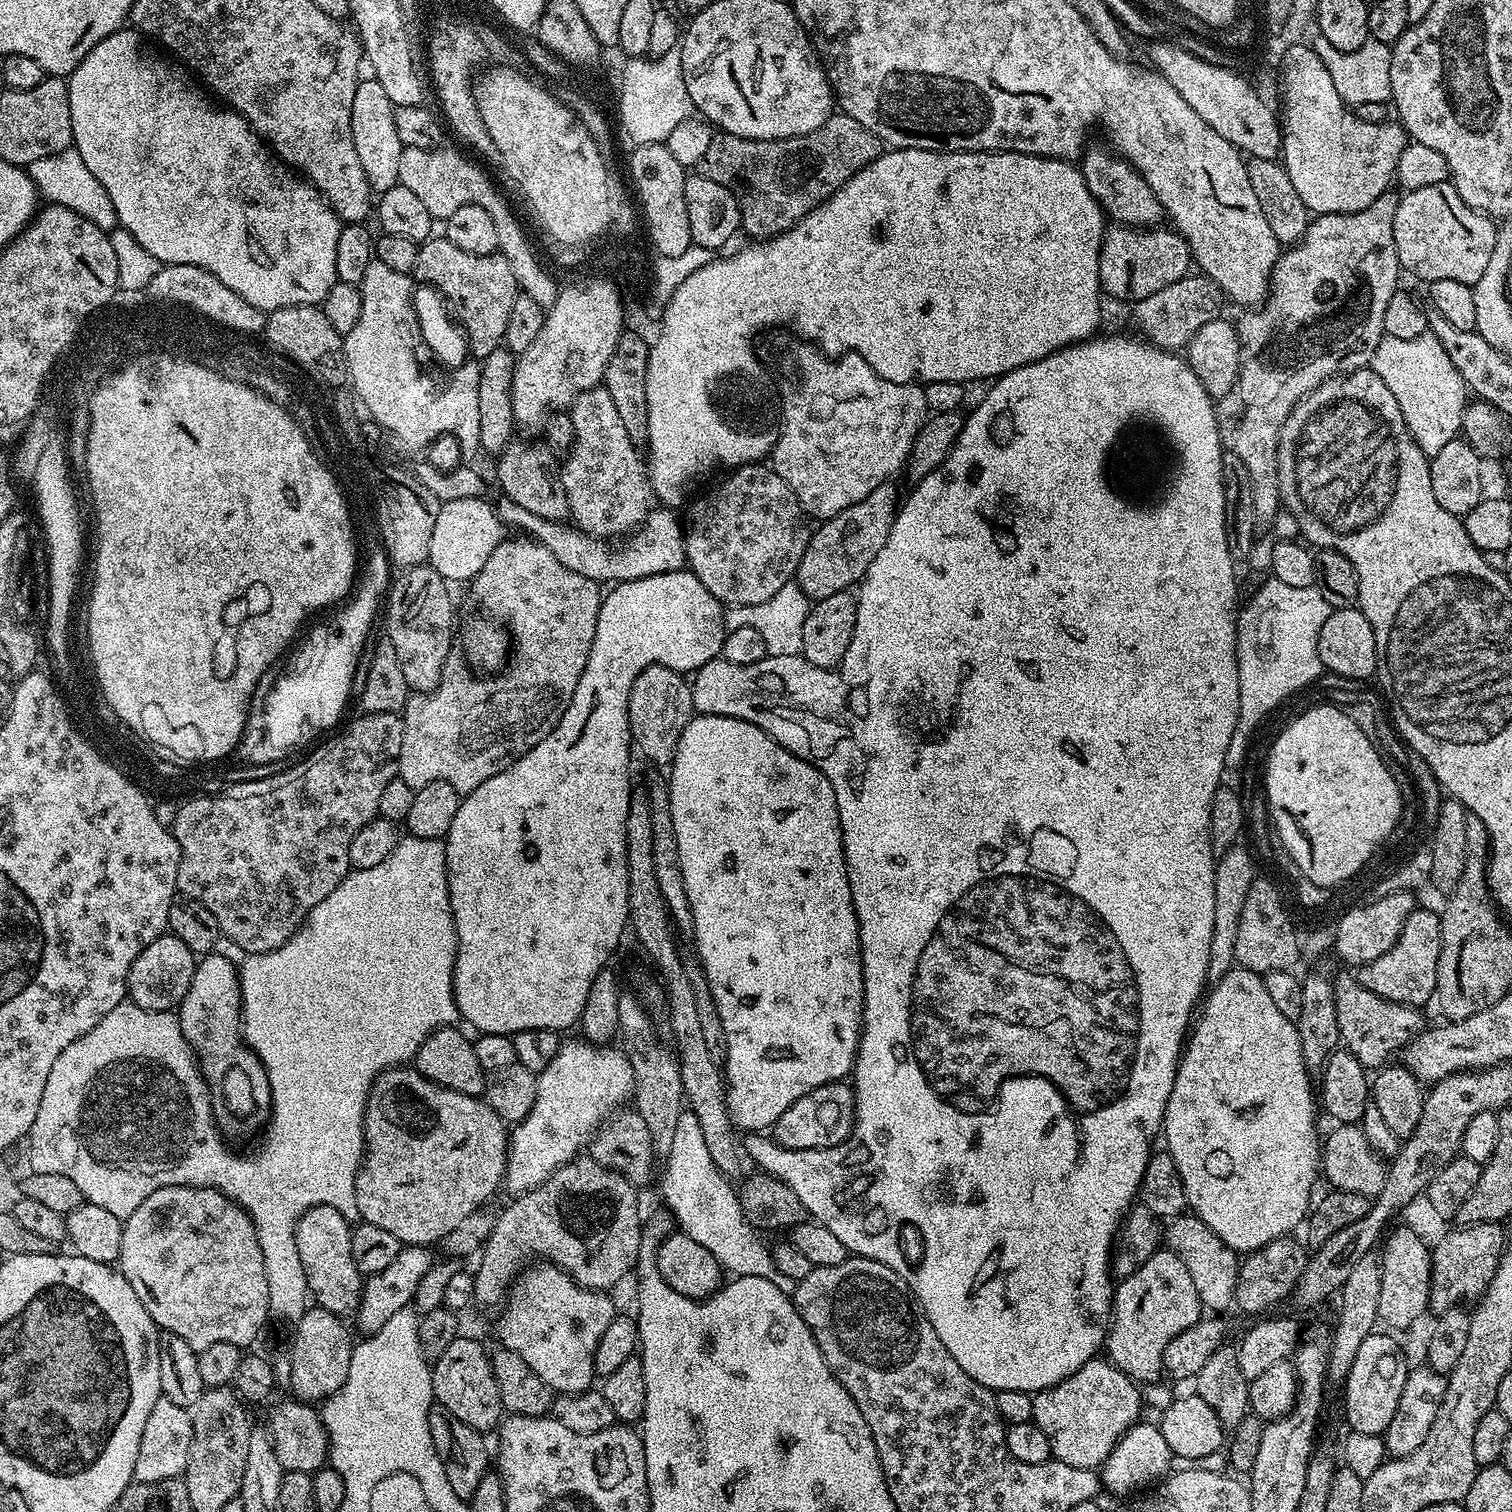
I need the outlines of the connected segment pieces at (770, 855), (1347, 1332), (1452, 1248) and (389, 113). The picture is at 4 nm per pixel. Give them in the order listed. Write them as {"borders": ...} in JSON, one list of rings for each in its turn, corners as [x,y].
{"borders":[[[[730,716],[715,717],[714,724],[720,728],[689,726],[686,730],[682,730],[682,738],[678,738],[676,753],[670,765],[672,773],[666,776],[668,801],[670,802],[670,818],[674,818],[674,838],[678,838],[678,862],[682,862],[682,882],[686,882],[686,898],[690,898],[690,914],[694,916],[694,930],[690,936],[691,939],[696,939],[694,952],[704,968],[706,982],[710,986],[710,994],[714,998],[714,1006],[718,1010],[718,1018],[722,1018],[722,1030],[726,1034],[726,1062],[722,1065],[722,1076],[726,1081],[728,1117],[737,1129],[745,1128],[745,1133],[760,1134],[775,1126],[778,1118],[782,1114],[786,1114],[786,1110],[790,1110],[790,1106],[798,1098],[802,1098],[823,1084],[835,1084],[843,1081],[856,1067],[856,1051],[860,1045],[860,1025],[864,1022],[864,975],[860,961],[860,927],[850,894],[850,882],[844,861],[844,839],[840,833],[840,815],[838,814],[838,802],[834,798],[834,786],[830,786],[826,777],[810,762],[798,758],[790,750],[783,748],[778,741],[767,736],[762,729],[755,726],[733,726],[734,721]]],[[[1375,1251],[1368,1252],[1350,1270],[1350,1275],[1340,1288],[1338,1301],[1340,1309],[1336,1312],[1336,1329],[1330,1332],[1328,1345],[1328,1377],[1329,1385],[1339,1385],[1350,1374],[1350,1366],[1354,1366],[1354,1357],[1358,1355],[1358,1346],[1366,1342],[1366,1338],[1378,1324],[1378,1290],[1382,1286],[1380,1273],[1380,1257]]],[[[1503,1223],[1470,1224],[1453,1229],[1453,1232],[1446,1233],[1437,1244],[1431,1245],[1432,1273],[1428,1307],[1436,1314],[1463,1305],[1463,1300],[1479,1300],[1490,1286],[1490,1278],[1494,1278],[1494,1270],[1506,1247]]],[[[375,78],[361,79],[356,85],[352,129],[354,150],[358,150],[358,159],[362,162],[362,170],[366,170],[368,185],[372,187],[373,193],[385,192],[399,184],[398,162],[405,146],[398,138],[398,130],[394,130],[394,105],[390,98],[386,98],[386,90],[378,86]]]]}

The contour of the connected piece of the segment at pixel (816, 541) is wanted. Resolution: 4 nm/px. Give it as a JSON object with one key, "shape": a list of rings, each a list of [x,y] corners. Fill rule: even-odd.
{"shape":[[[888,481],[876,486],[862,501],[848,506],[813,529],[794,577],[811,601],[847,591],[863,579],[870,562],[885,545],[890,526],[899,511],[900,493],[894,485],[893,481]]]}

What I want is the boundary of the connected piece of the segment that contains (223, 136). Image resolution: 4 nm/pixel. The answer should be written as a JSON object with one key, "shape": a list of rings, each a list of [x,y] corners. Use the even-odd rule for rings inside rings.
{"shape":[[[125,26],[120,31],[102,38],[102,42],[98,42],[98,46],[94,46],[94,50],[90,50],[90,54],[86,54],[86,58],[82,58],[79,66],[74,69],[71,76],[67,77],[73,145],[78,150],[78,154],[82,154],[82,162],[86,162],[90,174],[94,174],[94,178],[102,182],[106,194],[110,194],[110,202],[114,202],[117,225],[134,234],[134,238],[138,240],[138,246],[150,250],[150,254],[154,254],[154,258],[158,258],[161,265],[198,266],[214,274],[218,282],[230,286],[234,294],[246,298],[250,306],[259,308],[265,314],[286,306],[323,305],[326,294],[330,294],[332,287],[338,283],[334,258],[338,258],[341,220],[336,217],[334,210],[324,199],[324,195],[313,184],[309,184],[273,155],[268,145],[249,126],[245,116],[219,103],[211,104],[204,97],[205,89],[193,79],[189,69],[173,62],[167,55],[159,56],[151,46],[153,47],[135,28]]]}

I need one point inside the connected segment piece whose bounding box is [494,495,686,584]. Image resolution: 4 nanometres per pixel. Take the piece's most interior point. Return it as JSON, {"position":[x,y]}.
{"position":[657,546]}

